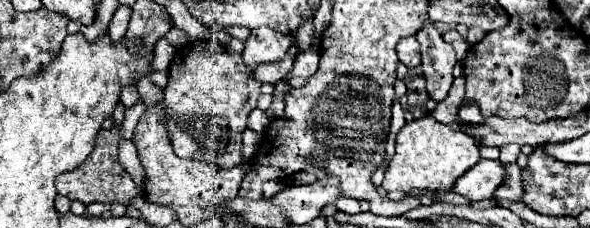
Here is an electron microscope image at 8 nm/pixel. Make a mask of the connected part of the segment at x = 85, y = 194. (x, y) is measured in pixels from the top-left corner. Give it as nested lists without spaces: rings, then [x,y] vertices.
[[[138,100],[134,106],[126,108],[124,122],[120,126],[116,126],[116,130],[100,130],[98,136],[96,136],[94,150],[86,158],[86,162],[80,168],[72,170],[72,172],[64,172],[64,174],[56,176],[58,194],[62,194],[62,196],[66,196],[70,200],[80,200],[84,204],[90,204],[90,202],[104,202],[104,204],[120,202],[120,204],[126,204],[128,198],[136,196],[138,194],[136,184],[132,182],[130,174],[118,162],[118,142],[132,138],[134,128],[136,128],[140,116],[144,114],[144,110],[146,110],[144,100]]]

